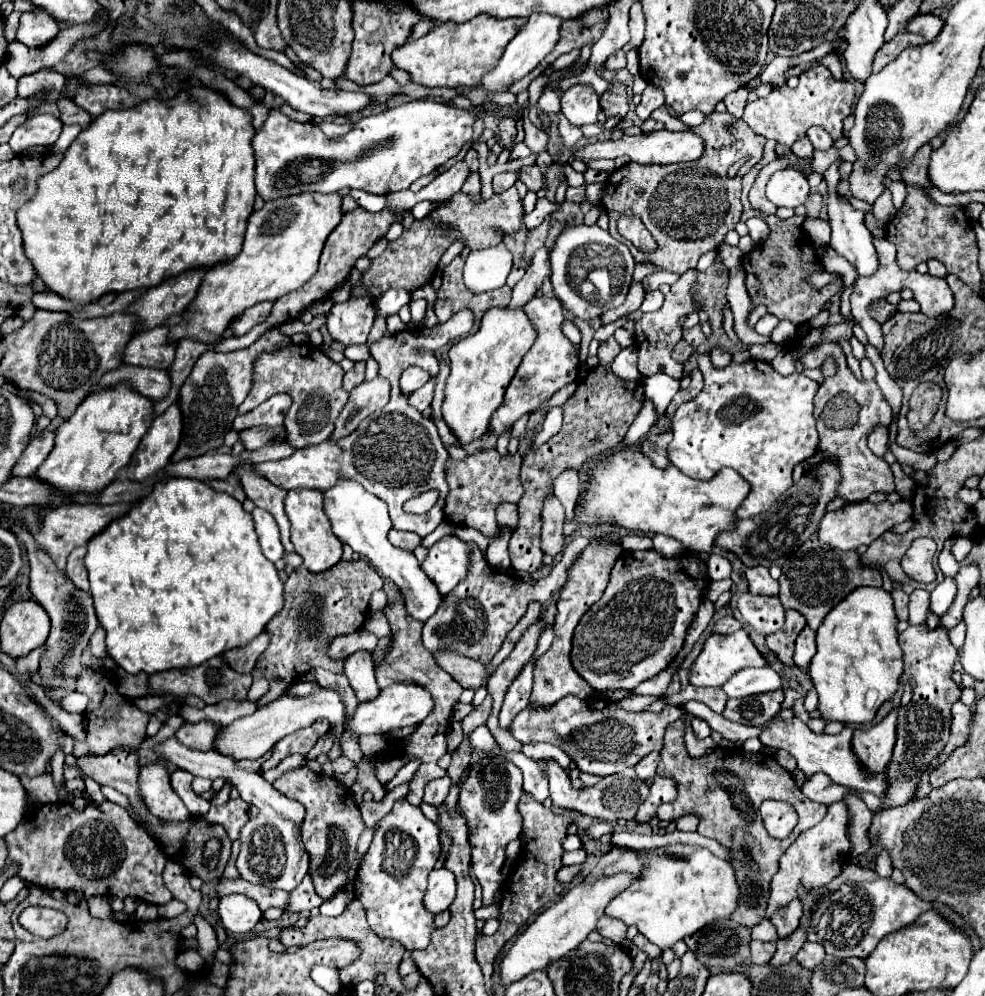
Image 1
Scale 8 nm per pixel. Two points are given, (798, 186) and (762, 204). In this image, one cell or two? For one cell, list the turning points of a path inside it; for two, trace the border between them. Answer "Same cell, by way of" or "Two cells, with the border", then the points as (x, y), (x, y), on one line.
Two cells, with the border (778, 207), (766, 195), (766, 183), (769, 181), (769, 178), (775, 172), (787, 169), (790, 166), (798, 168), (807, 174)

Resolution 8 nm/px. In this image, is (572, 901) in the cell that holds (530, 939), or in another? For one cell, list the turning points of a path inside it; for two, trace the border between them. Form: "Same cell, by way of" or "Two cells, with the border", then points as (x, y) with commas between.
Same cell, by way of (548, 925)

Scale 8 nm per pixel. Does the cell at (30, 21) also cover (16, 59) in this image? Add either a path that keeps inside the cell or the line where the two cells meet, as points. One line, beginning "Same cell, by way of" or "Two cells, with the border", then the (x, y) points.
Two cells, with the border (17, 39), (19, 42), (23, 42), (23, 44), (30, 47), (47, 44), (49, 40), (57, 36), (61, 26)

